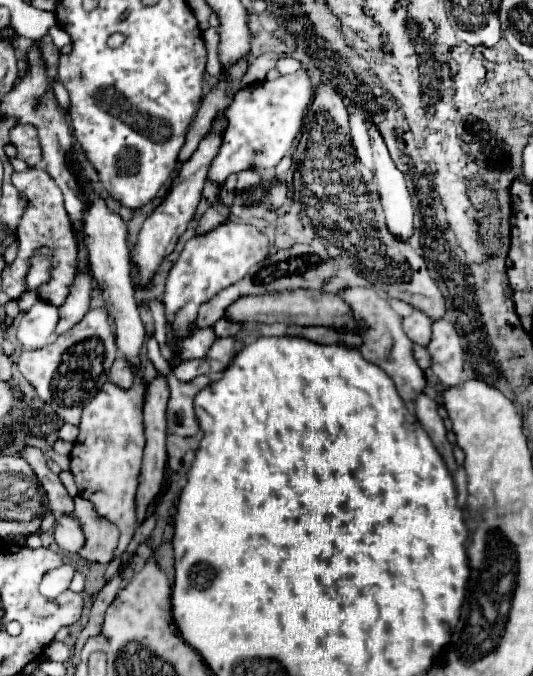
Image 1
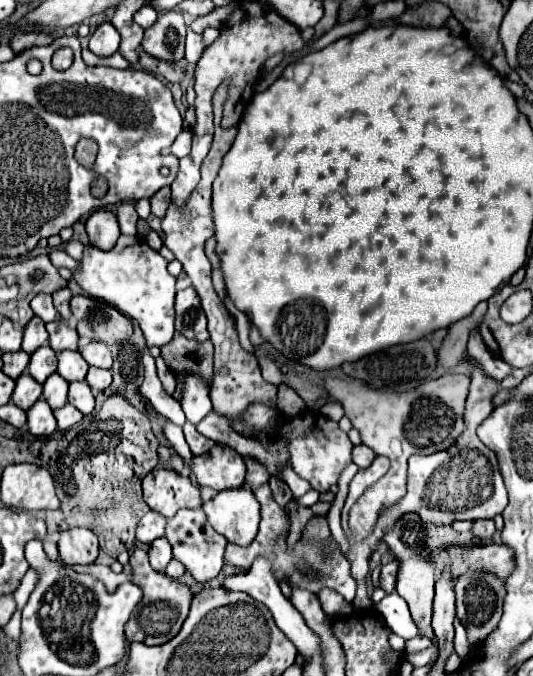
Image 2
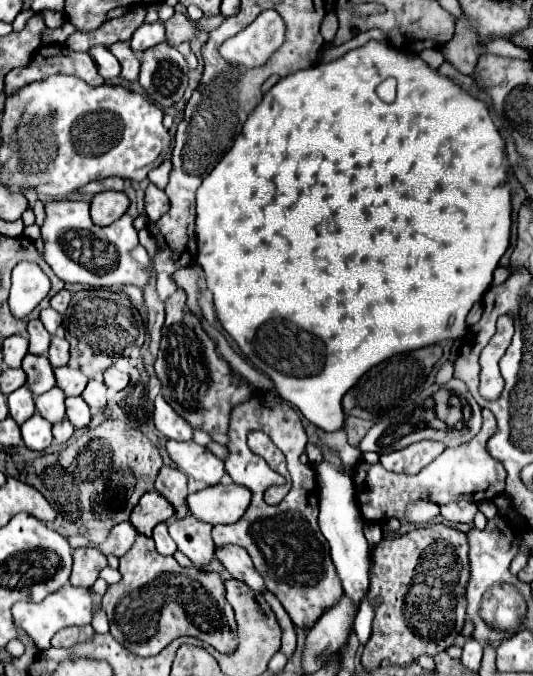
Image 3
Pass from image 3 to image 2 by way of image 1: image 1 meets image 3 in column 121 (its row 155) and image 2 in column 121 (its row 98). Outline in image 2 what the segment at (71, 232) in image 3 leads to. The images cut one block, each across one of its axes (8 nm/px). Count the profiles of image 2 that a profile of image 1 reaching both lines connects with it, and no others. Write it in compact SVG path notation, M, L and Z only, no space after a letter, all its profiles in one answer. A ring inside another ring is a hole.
M120 234L116 246L108 252L86 246L80 268L72 272L72 278L78 286L98 300L108 302L128 318L134 318L150 346L166 346L174 336L174 294L176 294L176 278L166 270L168 262L152 250L144 238L140 236L124 236Z

